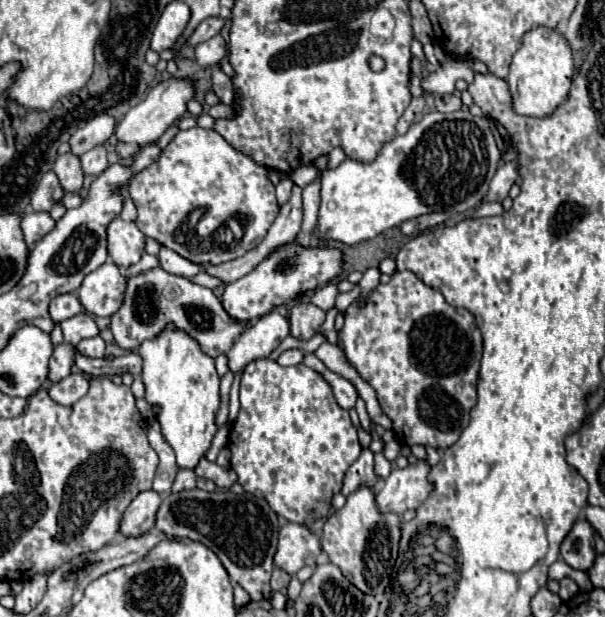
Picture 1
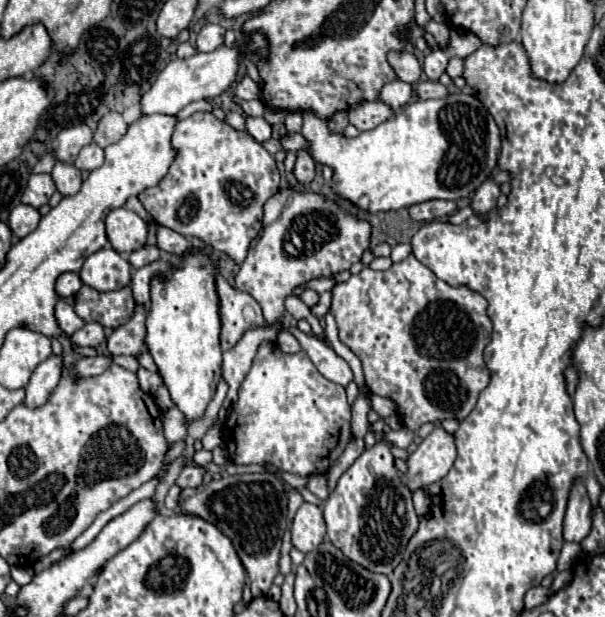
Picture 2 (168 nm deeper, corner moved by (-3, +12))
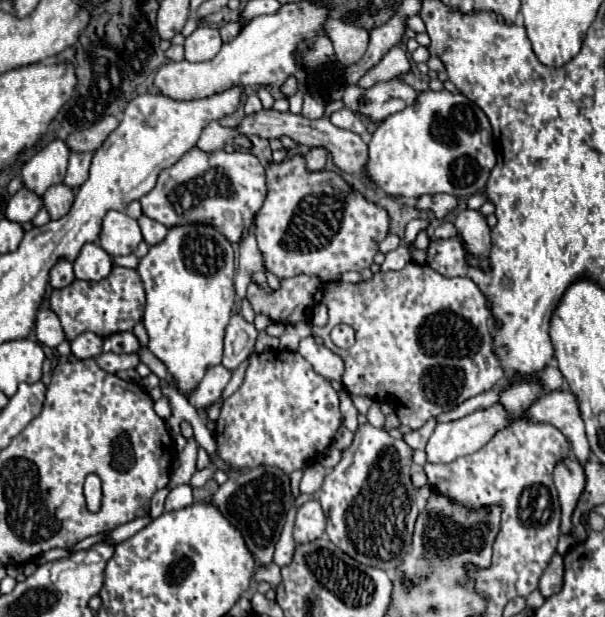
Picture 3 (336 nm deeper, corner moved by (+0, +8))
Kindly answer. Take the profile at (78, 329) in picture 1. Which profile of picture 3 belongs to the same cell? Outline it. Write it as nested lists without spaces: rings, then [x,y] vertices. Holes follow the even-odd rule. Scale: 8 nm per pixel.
[[[49,308],[39,310],[35,336],[41,344],[45,344],[49,348],[57,348],[65,340],[65,332],[63,332],[61,322],[57,320],[57,314],[53,310],[49,310]]]

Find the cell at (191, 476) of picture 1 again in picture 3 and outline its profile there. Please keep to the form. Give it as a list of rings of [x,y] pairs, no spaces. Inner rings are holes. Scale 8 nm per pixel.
[[[177,486],[169,492],[169,496],[165,500],[165,510],[171,512],[171,510],[179,510],[179,508],[185,508],[185,506],[191,506],[191,504],[193,504],[191,486]]]

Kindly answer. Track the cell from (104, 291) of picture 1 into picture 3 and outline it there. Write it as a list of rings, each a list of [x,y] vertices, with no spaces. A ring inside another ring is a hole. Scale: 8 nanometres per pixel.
[[[91,242],[81,248],[81,254],[75,260],[73,270],[75,270],[75,278],[79,280],[99,282],[111,274],[113,258],[97,242]]]

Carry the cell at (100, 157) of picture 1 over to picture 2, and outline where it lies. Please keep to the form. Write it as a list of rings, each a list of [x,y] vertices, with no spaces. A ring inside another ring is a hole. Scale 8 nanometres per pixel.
[[[94,142],[84,146],[74,162],[74,166],[82,172],[92,172],[92,170],[100,168],[100,164],[104,164],[104,150]]]

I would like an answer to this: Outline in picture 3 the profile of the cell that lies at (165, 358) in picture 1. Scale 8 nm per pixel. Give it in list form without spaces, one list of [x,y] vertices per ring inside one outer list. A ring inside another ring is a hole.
[[[189,224],[171,228],[163,242],[151,246],[145,258],[139,260],[137,272],[143,280],[147,304],[143,314],[143,324],[149,336],[149,350],[167,366],[167,372],[173,376],[175,386],[189,396],[193,388],[197,388],[201,376],[209,366],[221,364],[223,358],[223,338],[225,328],[233,310],[235,290],[233,290],[233,276],[235,276],[235,256],[231,244],[211,226],[203,224]]]

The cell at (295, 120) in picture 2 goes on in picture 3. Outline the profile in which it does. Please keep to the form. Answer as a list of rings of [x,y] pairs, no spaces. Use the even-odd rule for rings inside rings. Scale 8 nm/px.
[[[311,2],[301,4],[283,4],[277,14],[271,16],[257,16],[249,24],[245,24],[239,36],[219,50],[219,54],[207,62],[167,62],[159,68],[155,76],[157,92],[173,98],[173,100],[197,100],[207,98],[213,94],[221,94],[233,86],[281,86],[287,76],[295,74],[299,78],[297,94],[288,99],[289,111],[301,113],[303,99],[306,94],[307,73],[303,68],[295,66],[295,50],[301,42],[315,36],[321,30],[327,18],[329,6],[319,6]]]

